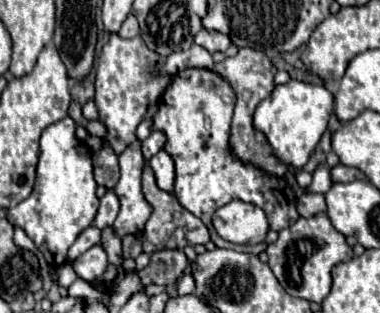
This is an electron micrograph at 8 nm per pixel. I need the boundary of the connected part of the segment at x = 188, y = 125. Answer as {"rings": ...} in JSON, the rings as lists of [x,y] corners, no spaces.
{"rings":[[[185,69],[171,77],[171,83],[165,89],[159,101],[159,109],[153,117],[153,129],[165,133],[167,137],[165,151],[175,161],[177,201],[205,223],[205,227],[211,233],[211,241],[217,247],[237,249],[245,253],[261,253],[267,249],[265,241],[257,245],[233,245],[221,239],[211,223],[213,213],[225,203],[241,199],[265,211],[271,231],[281,231],[293,225],[293,221],[299,219],[299,213],[295,211],[295,193],[291,187],[287,197],[285,179],[275,175],[271,177],[251,165],[243,165],[241,161],[229,155],[229,125],[233,117],[233,107],[235,107],[235,93],[233,89],[229,89],[229,83],[223,77],[219,77],[209,69]]]}

